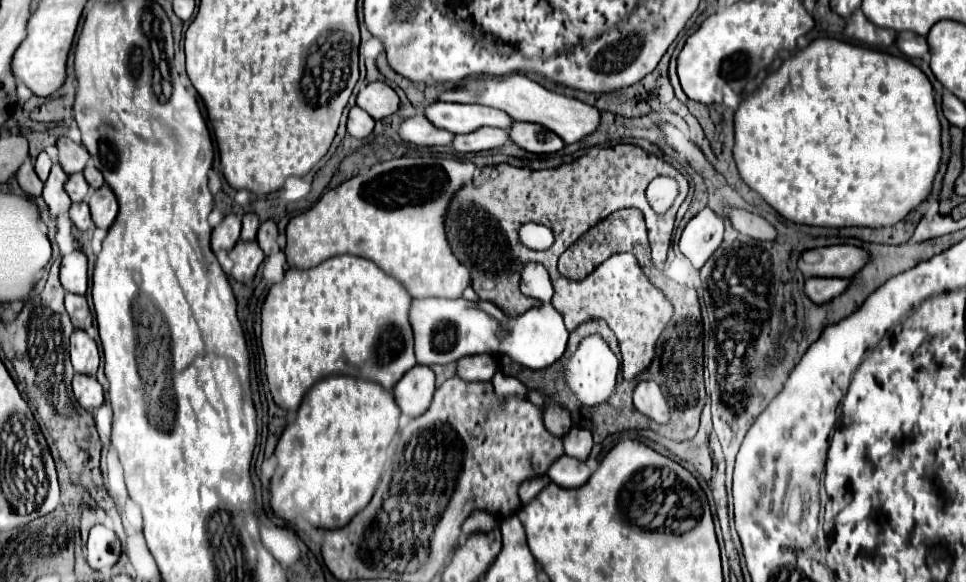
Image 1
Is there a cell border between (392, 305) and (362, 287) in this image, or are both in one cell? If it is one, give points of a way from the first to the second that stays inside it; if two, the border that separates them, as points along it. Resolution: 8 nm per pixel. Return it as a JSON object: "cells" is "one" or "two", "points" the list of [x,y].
{"cells":"one","points":[[383,305]]}

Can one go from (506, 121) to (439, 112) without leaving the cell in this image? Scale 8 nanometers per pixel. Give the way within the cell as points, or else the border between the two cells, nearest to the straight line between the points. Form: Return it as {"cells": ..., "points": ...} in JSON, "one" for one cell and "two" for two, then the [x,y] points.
{"cells":"one","points":[[455,112]]}

